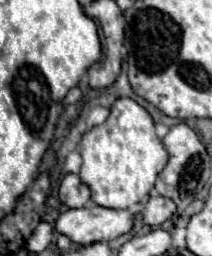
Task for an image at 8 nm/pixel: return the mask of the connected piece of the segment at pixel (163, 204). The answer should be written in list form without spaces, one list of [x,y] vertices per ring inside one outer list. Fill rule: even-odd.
[[[151,197],[145,203],[145,207],[141,211],[141,217],[143,217],[143,223],[147,223],[151,227],[159,227],[173,213],[175,213],[175,203],[171,199],[167,199],[167,197]]]

